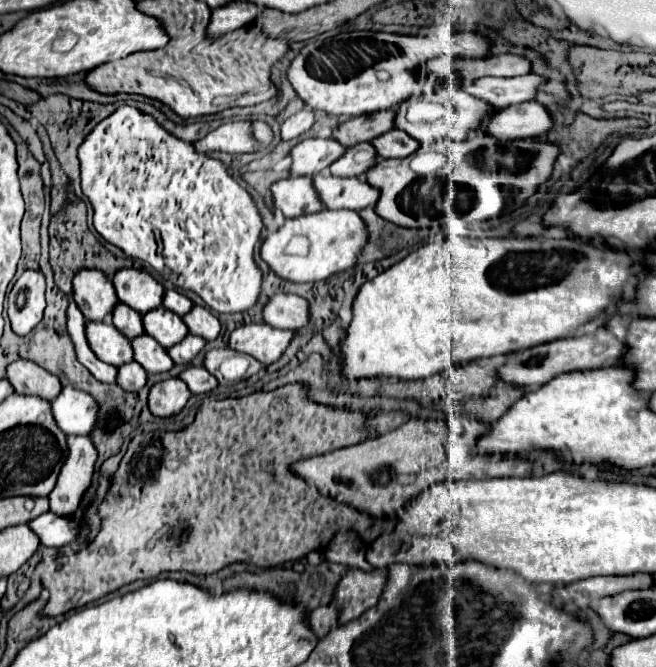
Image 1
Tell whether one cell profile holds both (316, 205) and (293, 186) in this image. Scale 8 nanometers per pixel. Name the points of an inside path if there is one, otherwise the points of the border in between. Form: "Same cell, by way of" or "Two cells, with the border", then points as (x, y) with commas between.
Same cell, by way of (299, 188)

